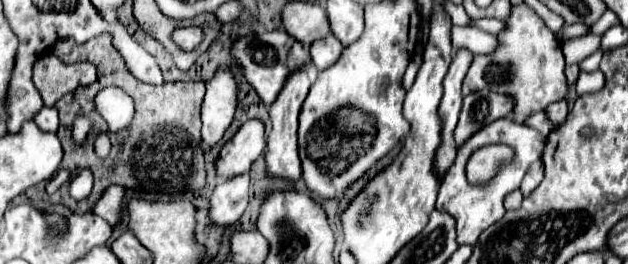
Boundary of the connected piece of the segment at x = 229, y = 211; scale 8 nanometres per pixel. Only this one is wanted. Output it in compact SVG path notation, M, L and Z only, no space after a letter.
M239 175L229 181L221 181L209 199L209 221L213 225L231 225L235 223L245 207L247 207L247 189L249 189L249 175Z

